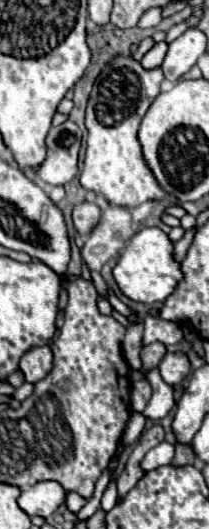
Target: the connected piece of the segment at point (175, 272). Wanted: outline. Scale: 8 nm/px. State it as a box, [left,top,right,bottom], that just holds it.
[113,227,183,303]

